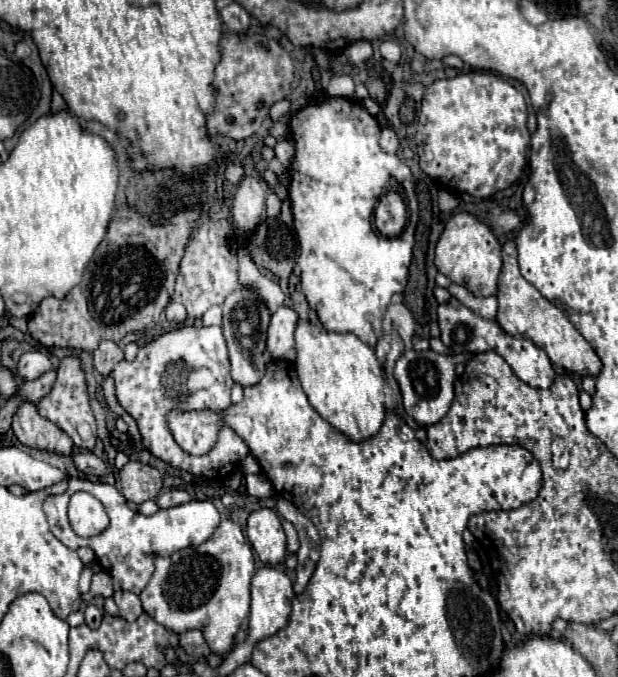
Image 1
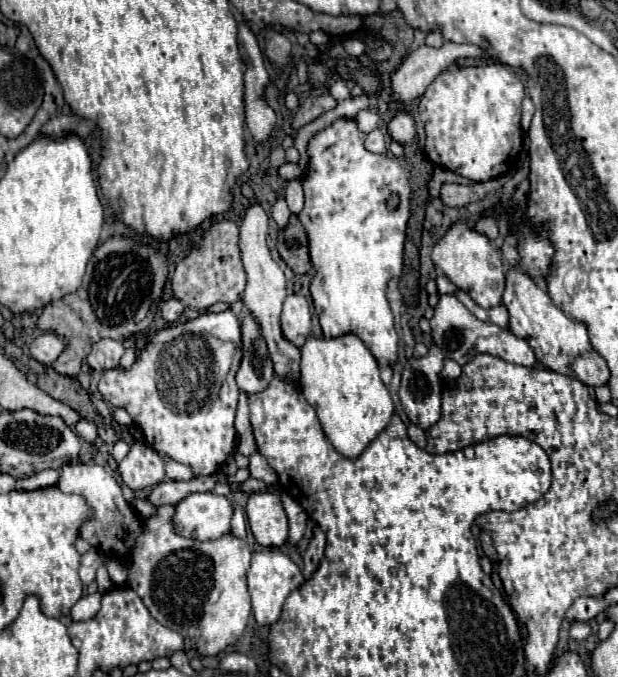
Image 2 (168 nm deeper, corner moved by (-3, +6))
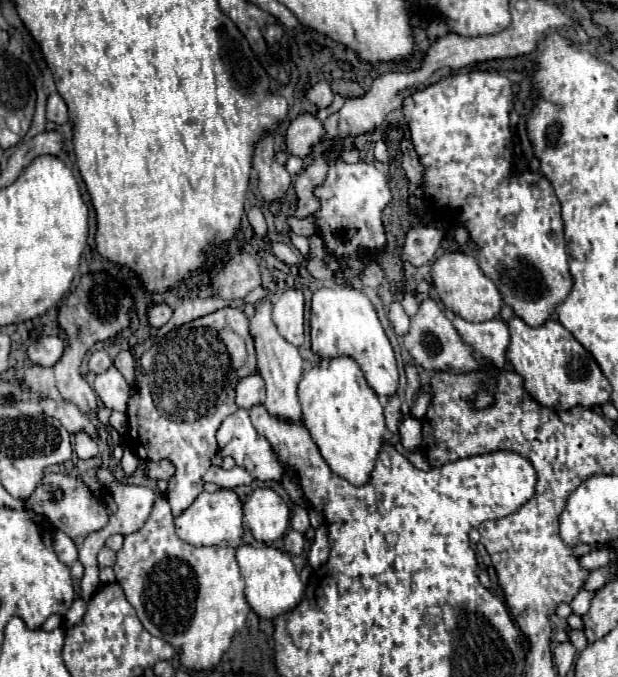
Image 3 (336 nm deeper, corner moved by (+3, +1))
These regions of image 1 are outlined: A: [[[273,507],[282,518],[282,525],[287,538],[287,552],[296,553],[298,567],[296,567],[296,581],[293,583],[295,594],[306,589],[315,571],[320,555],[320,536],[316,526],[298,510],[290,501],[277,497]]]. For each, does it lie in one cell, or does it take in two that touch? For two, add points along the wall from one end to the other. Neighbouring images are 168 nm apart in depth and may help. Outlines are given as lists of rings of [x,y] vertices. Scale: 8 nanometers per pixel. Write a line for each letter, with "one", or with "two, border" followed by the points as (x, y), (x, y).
A: two, border (282, 519), (287, 520), (295, 529), (298, 538), (296, 552)

